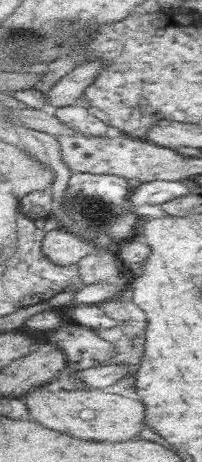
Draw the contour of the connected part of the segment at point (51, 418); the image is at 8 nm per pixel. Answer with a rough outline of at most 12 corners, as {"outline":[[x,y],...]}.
{"outline":[[85,387],[35,388],[31,417],[83,440],[143,432],[137,397]]}

